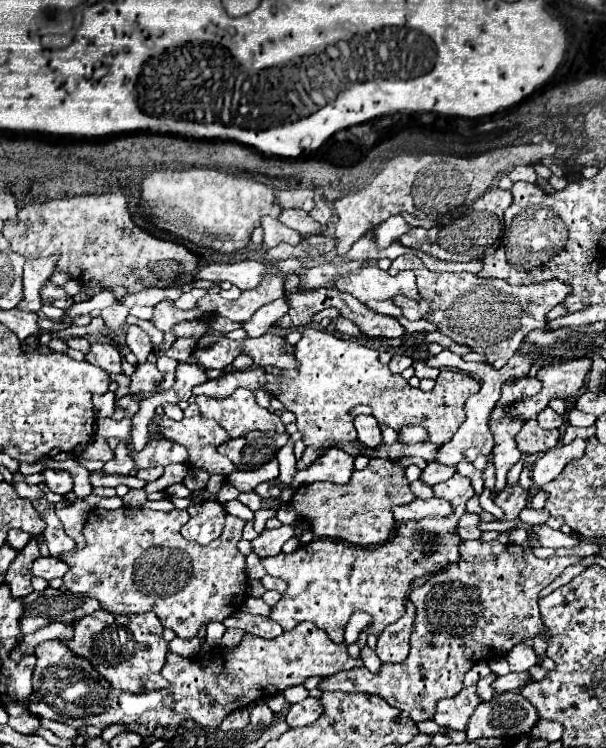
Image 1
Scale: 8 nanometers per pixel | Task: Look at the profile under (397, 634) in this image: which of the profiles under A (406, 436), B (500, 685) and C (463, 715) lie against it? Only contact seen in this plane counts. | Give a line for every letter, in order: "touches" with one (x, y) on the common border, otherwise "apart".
A: apart
B: apart
C: apart

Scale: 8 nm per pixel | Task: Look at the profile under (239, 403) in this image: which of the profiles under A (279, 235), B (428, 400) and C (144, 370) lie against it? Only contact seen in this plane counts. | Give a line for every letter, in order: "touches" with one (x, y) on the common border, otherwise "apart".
A: apart
B: touches (226, 396)
C: apart

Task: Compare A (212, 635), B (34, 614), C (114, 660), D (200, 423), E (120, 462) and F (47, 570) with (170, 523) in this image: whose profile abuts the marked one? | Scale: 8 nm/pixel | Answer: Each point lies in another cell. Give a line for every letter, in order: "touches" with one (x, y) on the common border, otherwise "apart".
A: touches (214, 620)
B: touches (87, 595)
C: touches (136, 614)
D: apart
E: apart
F: touches (66, 563)

